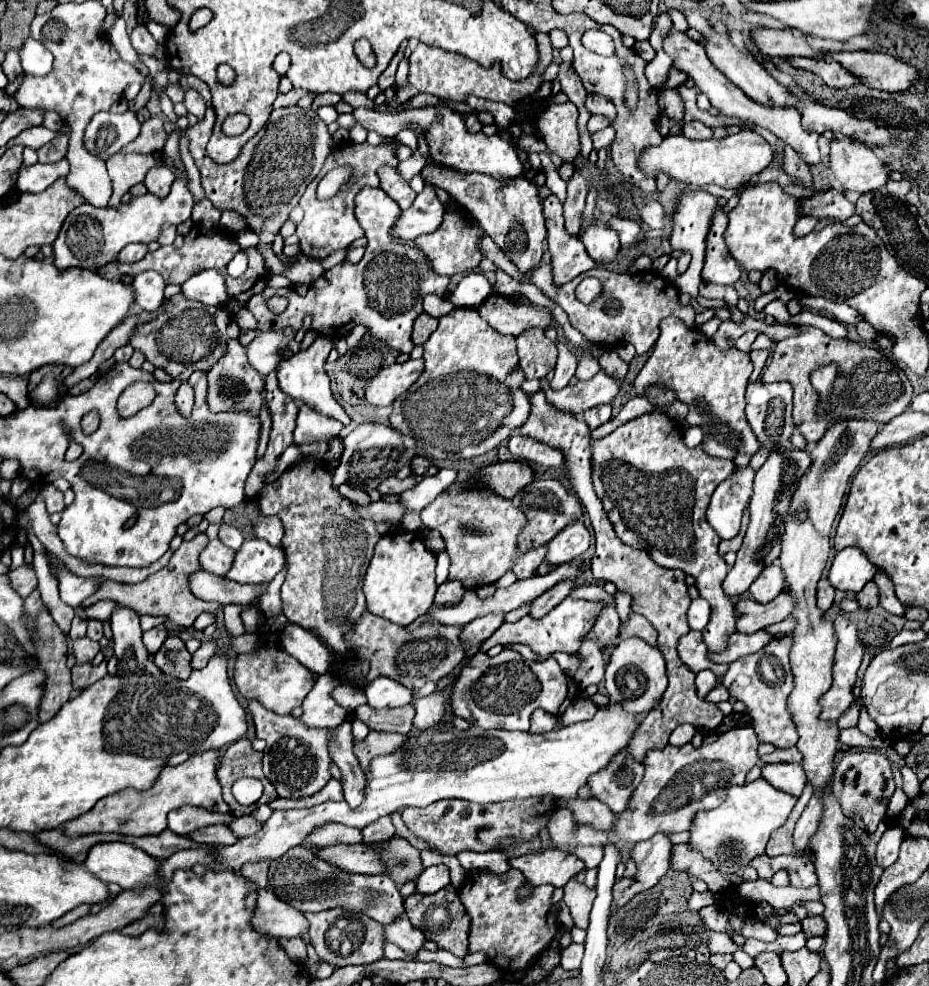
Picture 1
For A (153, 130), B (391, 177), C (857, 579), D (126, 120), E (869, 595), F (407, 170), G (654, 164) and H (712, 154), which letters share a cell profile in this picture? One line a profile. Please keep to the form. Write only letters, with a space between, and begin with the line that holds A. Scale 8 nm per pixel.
A
B
C
D
E
F
G H

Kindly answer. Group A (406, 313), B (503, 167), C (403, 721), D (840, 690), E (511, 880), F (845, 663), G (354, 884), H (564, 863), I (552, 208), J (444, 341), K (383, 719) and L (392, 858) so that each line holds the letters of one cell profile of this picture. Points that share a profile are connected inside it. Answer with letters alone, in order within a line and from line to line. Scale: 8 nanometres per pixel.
A
B
C K
D F
E
G
H
I
J
L

